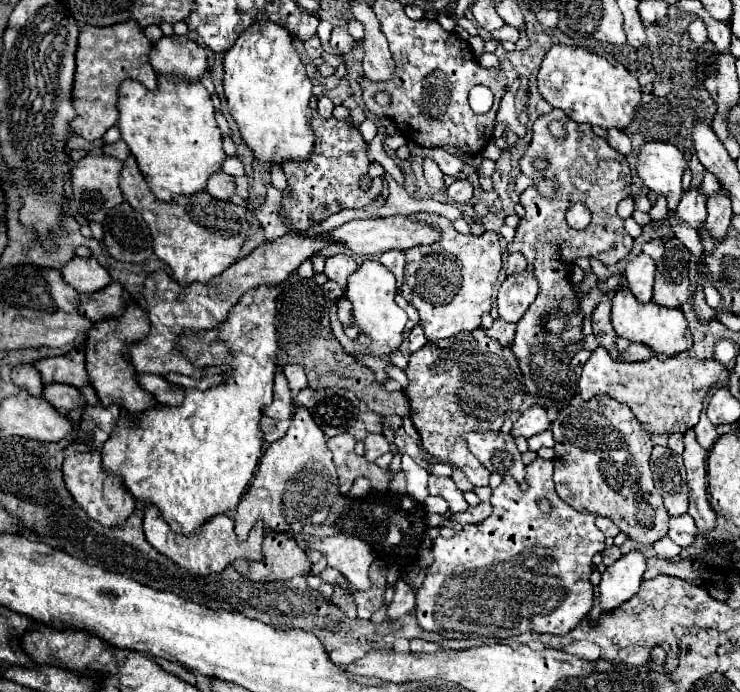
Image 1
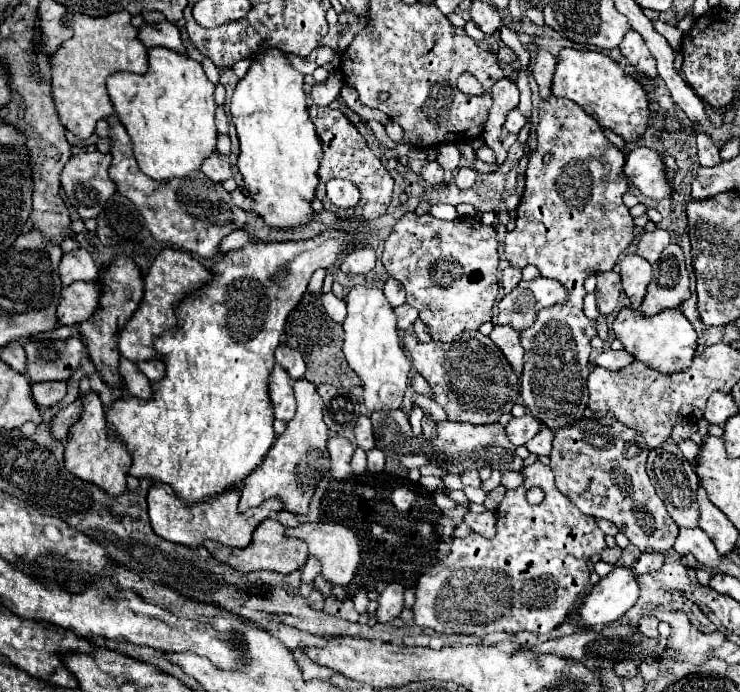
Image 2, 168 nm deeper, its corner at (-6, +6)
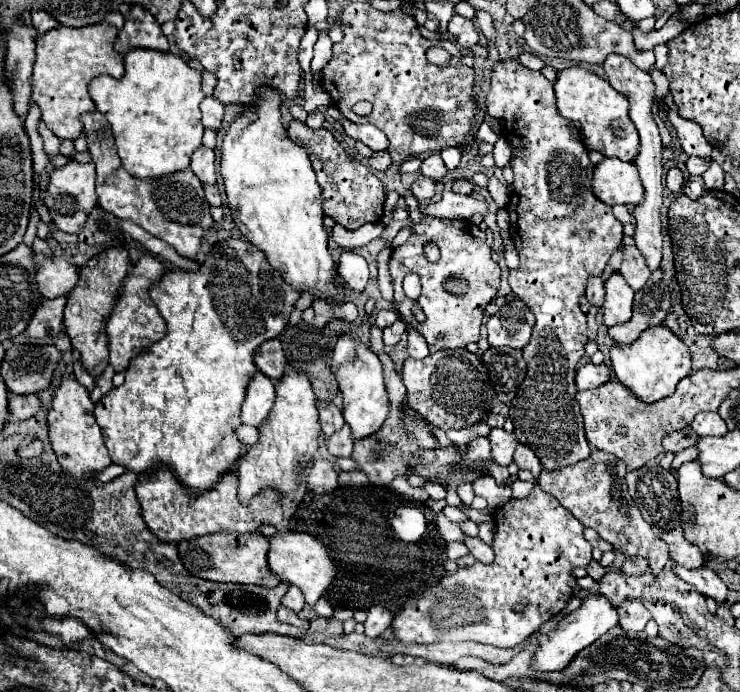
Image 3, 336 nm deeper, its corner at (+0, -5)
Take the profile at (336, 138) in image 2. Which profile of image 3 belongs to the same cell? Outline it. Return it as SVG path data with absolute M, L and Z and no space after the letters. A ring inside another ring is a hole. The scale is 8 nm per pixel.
M292 121L288 127L288 139L294 139L294 143L300 143L310 155L314 173L318 177L318 185L322 187L324 197L324 213L332 217L336 223L340 223L346 229L358 229L364 223L380 223L384 215L384 185L380 179L362 163L356 163L346 155L342 145L332 137L330 131L318 129L312 131L300 121Z

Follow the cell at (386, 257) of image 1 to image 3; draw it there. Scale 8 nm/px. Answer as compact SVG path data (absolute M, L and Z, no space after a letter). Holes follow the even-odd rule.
M382 309L382 311L378 311L378 315L376 315L376 321L374 321L374 323L376 323L380 329L386 329L386 327L388 327L388 325L392 325L396 319L398 319L398 317L396 317L396 313L394 313L394 311L384 311L384 309Z

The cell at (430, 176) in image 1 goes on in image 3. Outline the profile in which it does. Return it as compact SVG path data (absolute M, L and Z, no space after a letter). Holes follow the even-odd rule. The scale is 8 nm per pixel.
M420 175L420 177L412 183L410 191L412 191L412 195L414 195L418 201L428 201L428 199L432 199L434 193L436 193L436 181Z

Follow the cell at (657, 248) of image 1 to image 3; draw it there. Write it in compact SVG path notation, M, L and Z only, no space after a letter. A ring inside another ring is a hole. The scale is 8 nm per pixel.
M634 245L624 247L620 275L626 279L626 283L630 283L630 287L634 291L640 291L644 287L644 283L648 281L648 277L650 277L650 271L644 263L644 257L640 255L640 251Z

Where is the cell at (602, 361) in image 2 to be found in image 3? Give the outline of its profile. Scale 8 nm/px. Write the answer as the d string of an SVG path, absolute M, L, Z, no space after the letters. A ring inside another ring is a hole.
M586 363L576 371L576 387L578 391L584 389L594 389L600 387L602 383L610 381L610 369L602 363L602 365L594 365L594 363Z

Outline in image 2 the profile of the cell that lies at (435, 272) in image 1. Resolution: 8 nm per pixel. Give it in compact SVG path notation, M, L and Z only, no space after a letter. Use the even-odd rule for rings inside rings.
M406 212L384 244L382 262L406 290L406 302L418 310L418 318L428 326L434 340L452 342L466 330L478 330L482 322L492 320L492 306L498 294L498 238L494 226L484 226L478 220L438 220L432 214L418 216Z

